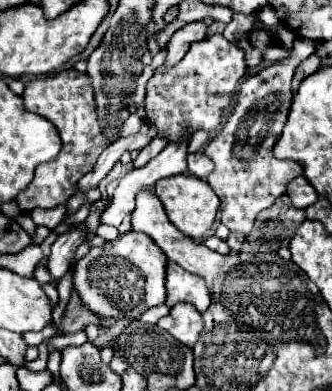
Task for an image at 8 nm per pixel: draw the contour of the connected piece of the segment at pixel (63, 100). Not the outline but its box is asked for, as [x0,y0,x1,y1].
[16,70,108,212]

